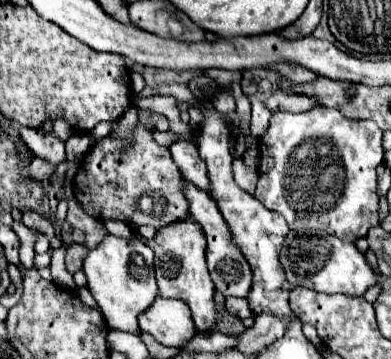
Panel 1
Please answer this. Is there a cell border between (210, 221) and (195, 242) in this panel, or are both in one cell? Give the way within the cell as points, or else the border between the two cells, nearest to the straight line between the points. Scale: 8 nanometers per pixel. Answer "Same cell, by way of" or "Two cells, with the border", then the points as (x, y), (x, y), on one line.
Two cells, with the border (189, 218), (194, 219), (195, 223), (198, 223), (204, 231), (207, 240), (205, 253), (207, 267), (215, 290)

